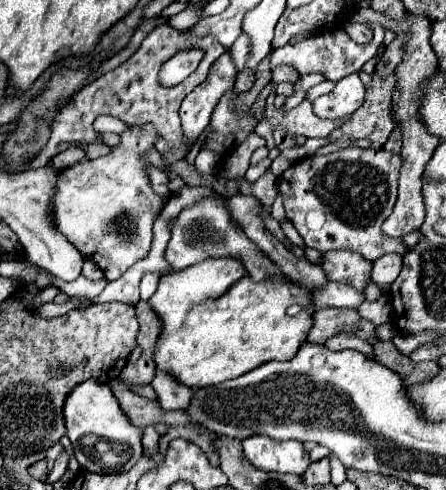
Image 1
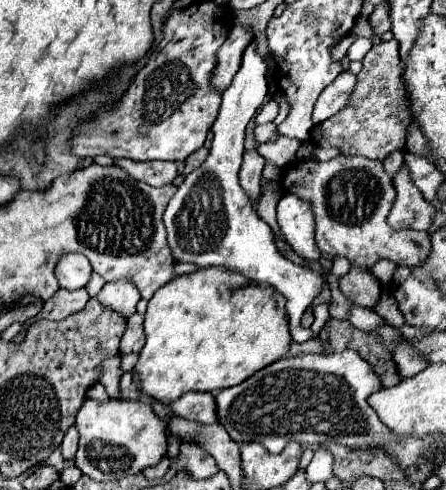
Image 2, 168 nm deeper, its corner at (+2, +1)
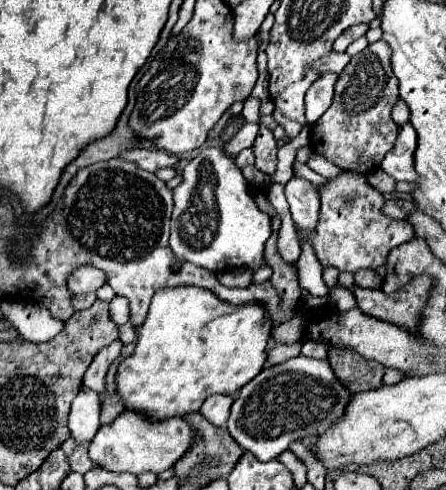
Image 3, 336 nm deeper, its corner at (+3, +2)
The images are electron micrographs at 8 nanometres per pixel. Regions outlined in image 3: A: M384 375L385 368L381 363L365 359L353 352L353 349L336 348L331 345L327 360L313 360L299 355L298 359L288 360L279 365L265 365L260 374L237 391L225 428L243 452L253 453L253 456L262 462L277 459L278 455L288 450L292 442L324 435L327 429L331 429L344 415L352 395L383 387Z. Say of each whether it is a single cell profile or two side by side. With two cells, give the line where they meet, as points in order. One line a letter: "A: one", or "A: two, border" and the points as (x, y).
A: two, border (327, 359), (335, 376), (353, 393)

